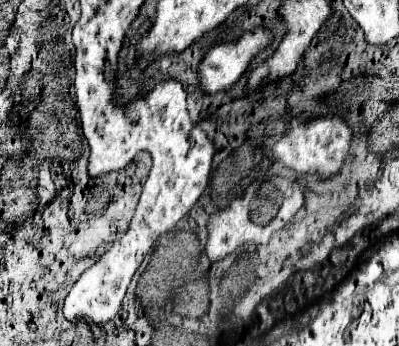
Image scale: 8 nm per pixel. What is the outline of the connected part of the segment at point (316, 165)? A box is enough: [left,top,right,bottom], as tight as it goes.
[271,117,351,177]

